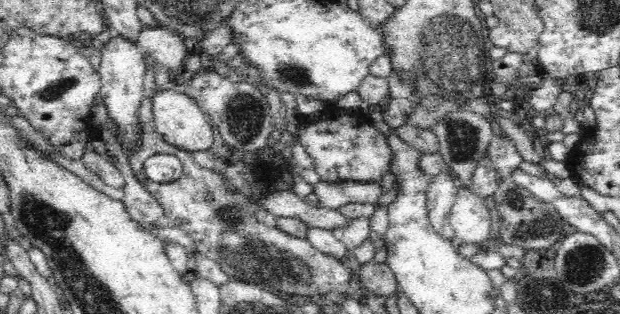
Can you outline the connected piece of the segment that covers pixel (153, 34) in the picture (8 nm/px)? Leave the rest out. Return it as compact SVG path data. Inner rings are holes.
M147 26L139 29L136 42L145 48L145 52L169 72L180 69L188 58L186 46L179 35L169 29L157 26Z

